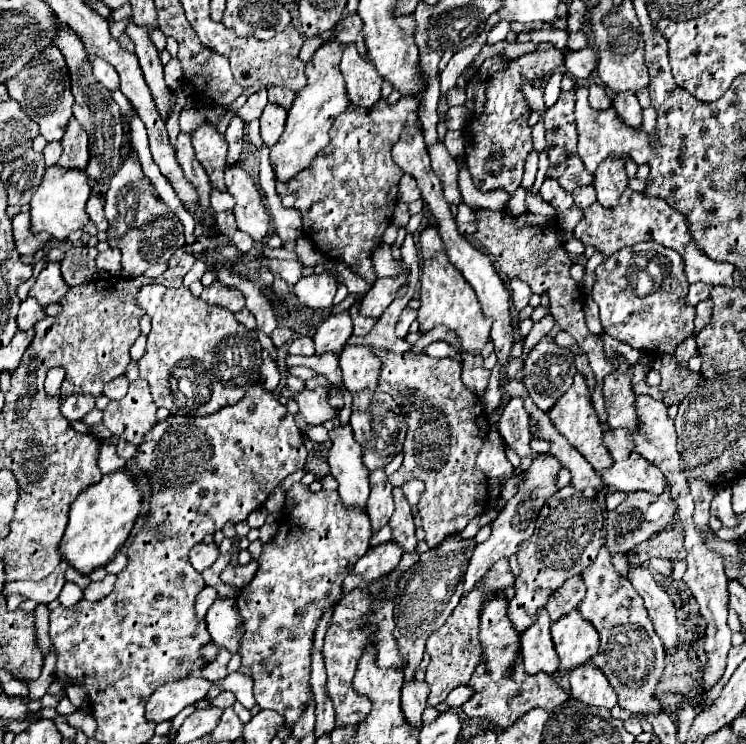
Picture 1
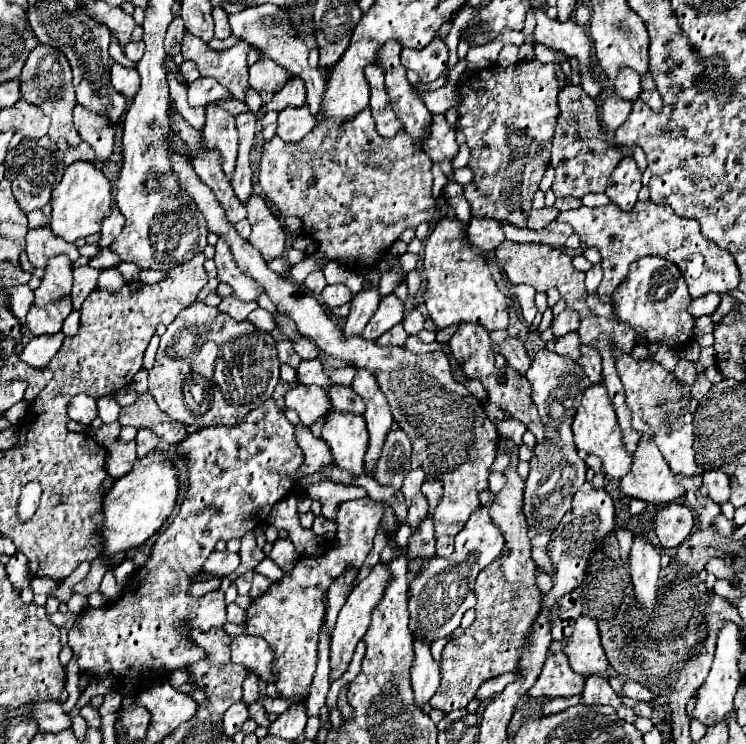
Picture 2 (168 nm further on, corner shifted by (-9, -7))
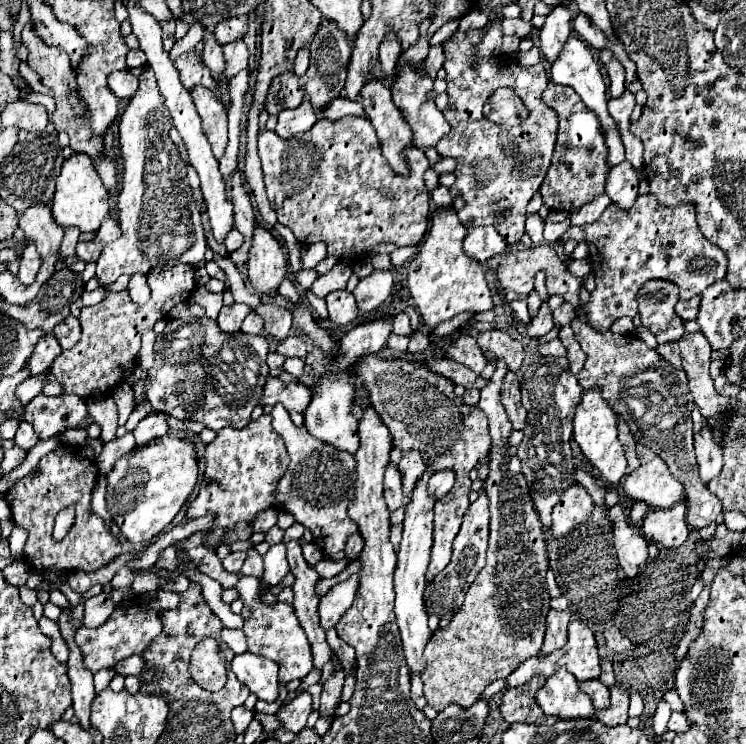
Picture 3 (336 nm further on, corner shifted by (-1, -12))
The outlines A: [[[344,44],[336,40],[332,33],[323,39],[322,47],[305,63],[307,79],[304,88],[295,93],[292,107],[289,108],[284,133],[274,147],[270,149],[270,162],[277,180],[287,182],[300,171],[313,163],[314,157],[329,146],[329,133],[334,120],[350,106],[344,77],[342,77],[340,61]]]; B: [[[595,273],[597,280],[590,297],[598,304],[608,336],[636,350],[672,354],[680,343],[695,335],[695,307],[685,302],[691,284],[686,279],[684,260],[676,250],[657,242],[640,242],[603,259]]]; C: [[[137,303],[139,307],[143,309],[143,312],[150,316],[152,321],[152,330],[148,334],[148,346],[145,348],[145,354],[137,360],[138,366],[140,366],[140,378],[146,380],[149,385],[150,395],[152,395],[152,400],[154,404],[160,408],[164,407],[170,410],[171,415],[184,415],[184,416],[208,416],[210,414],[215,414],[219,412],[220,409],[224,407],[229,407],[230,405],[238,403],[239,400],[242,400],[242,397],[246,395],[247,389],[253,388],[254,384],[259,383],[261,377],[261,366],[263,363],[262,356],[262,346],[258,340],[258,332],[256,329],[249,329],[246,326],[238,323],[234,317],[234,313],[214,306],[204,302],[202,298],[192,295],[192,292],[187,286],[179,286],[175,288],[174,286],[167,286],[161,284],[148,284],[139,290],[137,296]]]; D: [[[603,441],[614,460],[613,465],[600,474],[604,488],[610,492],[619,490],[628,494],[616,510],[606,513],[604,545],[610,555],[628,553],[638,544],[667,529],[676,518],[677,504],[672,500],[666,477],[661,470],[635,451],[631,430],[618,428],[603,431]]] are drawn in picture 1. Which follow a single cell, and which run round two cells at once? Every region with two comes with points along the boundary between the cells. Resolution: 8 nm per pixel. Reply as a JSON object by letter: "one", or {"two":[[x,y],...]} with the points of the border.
{"A":"one","B":"one","C":"one","D":{"two":[[667,487],[659,494],[644,490],[629,491],[627,493]]}}

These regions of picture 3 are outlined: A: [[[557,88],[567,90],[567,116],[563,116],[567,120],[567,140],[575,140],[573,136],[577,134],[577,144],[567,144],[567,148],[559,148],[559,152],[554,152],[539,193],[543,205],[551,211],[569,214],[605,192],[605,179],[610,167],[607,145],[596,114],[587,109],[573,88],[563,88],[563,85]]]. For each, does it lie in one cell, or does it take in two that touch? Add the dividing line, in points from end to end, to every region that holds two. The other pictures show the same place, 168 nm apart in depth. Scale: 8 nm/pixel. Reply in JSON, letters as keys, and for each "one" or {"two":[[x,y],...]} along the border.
{"A":"one"}

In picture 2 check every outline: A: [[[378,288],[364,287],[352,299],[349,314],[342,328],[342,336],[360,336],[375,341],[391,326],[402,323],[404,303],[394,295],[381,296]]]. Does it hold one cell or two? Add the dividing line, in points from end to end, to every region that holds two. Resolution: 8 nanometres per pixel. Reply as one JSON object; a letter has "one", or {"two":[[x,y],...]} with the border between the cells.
{"A":{"two":[[382,296],[378,300],[374,312],[366,322],[360,335]]}}

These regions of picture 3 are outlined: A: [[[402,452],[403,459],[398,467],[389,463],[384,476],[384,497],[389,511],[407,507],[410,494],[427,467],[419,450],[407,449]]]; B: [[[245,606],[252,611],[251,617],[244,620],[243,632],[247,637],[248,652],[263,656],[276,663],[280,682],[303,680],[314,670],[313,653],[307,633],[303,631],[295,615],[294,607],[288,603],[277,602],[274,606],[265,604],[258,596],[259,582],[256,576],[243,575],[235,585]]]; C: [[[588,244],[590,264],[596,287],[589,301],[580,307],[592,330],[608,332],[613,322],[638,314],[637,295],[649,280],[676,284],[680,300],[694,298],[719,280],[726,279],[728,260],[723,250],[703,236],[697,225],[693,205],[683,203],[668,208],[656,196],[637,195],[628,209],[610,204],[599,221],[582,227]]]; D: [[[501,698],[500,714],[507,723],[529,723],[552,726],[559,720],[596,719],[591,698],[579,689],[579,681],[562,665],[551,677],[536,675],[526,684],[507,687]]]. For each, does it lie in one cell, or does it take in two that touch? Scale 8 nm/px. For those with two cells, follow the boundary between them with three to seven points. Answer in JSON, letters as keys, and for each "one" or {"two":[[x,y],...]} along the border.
{"A":{"two":[[398,467],[402,491],[409,496]]},"B":"one","C":"one","D":{"two":[[547,677],[534,698],[546,714],[553,715],[556,719]]}}

